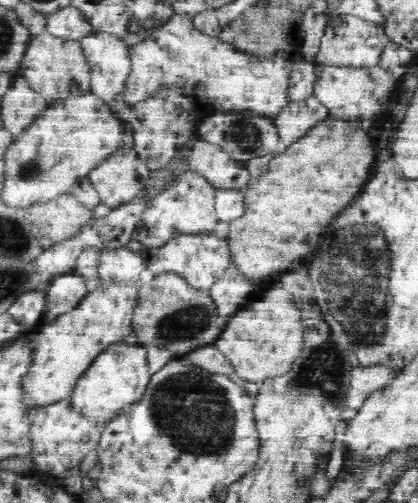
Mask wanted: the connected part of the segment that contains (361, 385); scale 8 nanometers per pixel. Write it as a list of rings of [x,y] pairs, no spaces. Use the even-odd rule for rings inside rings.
[[[359,365],[353,368],[349,393],[347,393],[347,407],[345,407],[347,416],[355,416],[367,401],[367,397],[383,391],[385,385],[389,385],[391,380],[396,379],[400,371],[401,369],[390,369],[384,366],[361,367]]]

